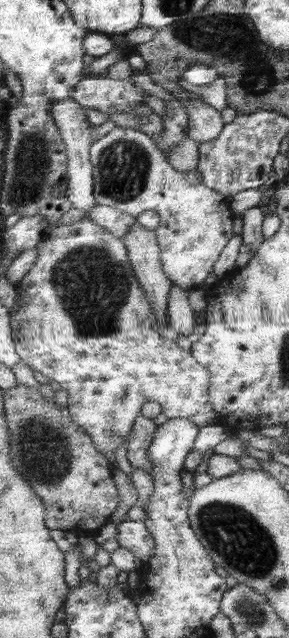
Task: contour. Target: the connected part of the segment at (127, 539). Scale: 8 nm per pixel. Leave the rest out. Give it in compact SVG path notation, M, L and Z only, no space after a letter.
M123 521L118 527L116 539L121 548L148 562L155 555L156 542L144 521Z

